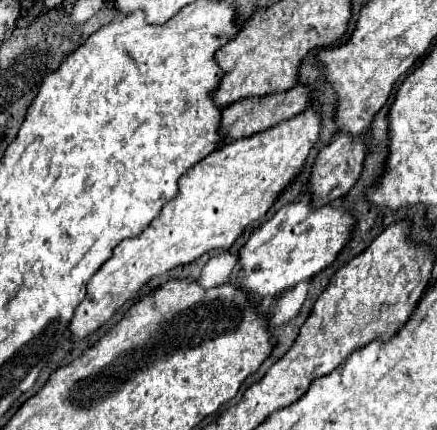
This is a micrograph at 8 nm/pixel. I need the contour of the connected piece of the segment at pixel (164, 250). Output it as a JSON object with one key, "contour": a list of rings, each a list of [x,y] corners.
{"contour":[[[309,108],[285,122],[279,122],[277,126],[273,126],[265,132],[259,132],[251,138],[229,142],[229,144],[217,148],[207,158],[197,162],[189,172],[185,172],[183,178],[179,178],[179,194],[171,202],[167,202],[167,206],[163,206],[161,214],[139,236],[121,240],[115,246],[113,256],[89,280],[87,296],[77,306],[75,316],[69,324],[73,340],[93,334],[127,300],[131,300],[143,286],[147,286],[149,280],[177,268],[179,264],[189,264],[209,250],[227,250],[243,234],[245,226],[249,226],[251,222],[255,222],[267,214],[267,210],[275,204],[279,192],[301,172],[303,162],[305,162],[311,146],[315,144],[317,136],[319,136],[319,114]]]}

